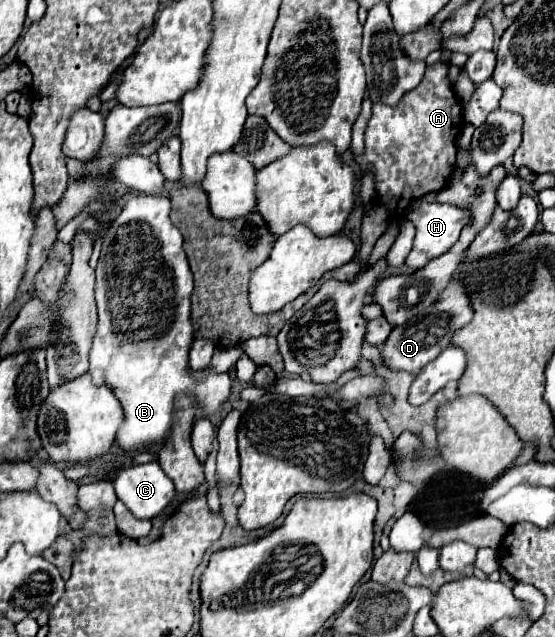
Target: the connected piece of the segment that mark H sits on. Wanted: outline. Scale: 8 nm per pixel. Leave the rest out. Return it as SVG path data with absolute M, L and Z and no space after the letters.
M414 201L414 205L408 209L406 217L416 225L416 237L414 237L414 245L412 251L406 257L406 265L410 269L420 269L426 265L426 261L440 257L442 253L446 253L460 237L460 231L470 225L470 211L468 209L458 209L456 205L450 203L428 203L428 201Z

